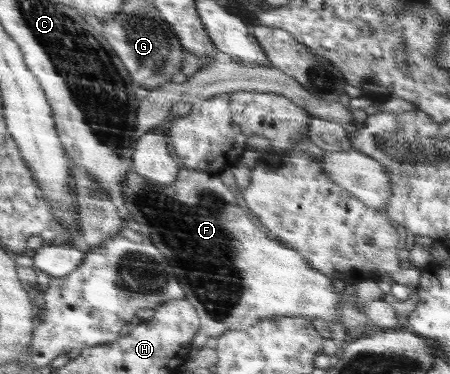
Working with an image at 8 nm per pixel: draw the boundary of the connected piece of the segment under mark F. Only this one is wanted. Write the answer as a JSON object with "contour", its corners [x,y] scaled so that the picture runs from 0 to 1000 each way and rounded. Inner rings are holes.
{"contour":[[[293,449],[278,463],[276,484],[271,487],[271,524],[276,535],[278,561],[287,567],[287,578],[296,583],[296,591],[304,594],[313,607],[313,623],[336,636],[333,647],[340,658],[358,658],[358,668],[367,668],[367,693],[376,706],[382,706],[384,717],[393,722],[393,733],[402,733],[402,759],[411,770],[416,786],[413,799],[431,821],[436,821],[436,837],[444,853],[444,888],[429,904],[429,930],[433,941],[456,928],[460,904],[491,901],[507,885],[544,882],[567,872],[580,850],[593,848],[682,848],[684,853],[718,853],[729,866],[744,861],[760,866],[756,845],[749,837],[751,813],[760,805],[764,778],[747,783],[742,775],[742,754],[731,735],[720,733],[718,725],[709,725],[696,717],[687,695],[678,693],[678,684],[669,682],[669,674],[658,663],[642,660],[638,650],[624,650],[624,642],[607,636],[598,620],[591,620],[582,604],[571,594],[564,572],[547,559],[544,551],[536,551],[536,519],[527,519],[527,508],[511,508],[509,497],[500,495],[500,476],[489,476],[484,465],[460,463],[447,455],[433,455],[429,449],[400,449],[393,463],[391,479],[380,484],[373,495],[360,495],[353,489],[336,487],[329,476],[311,468]]]}

